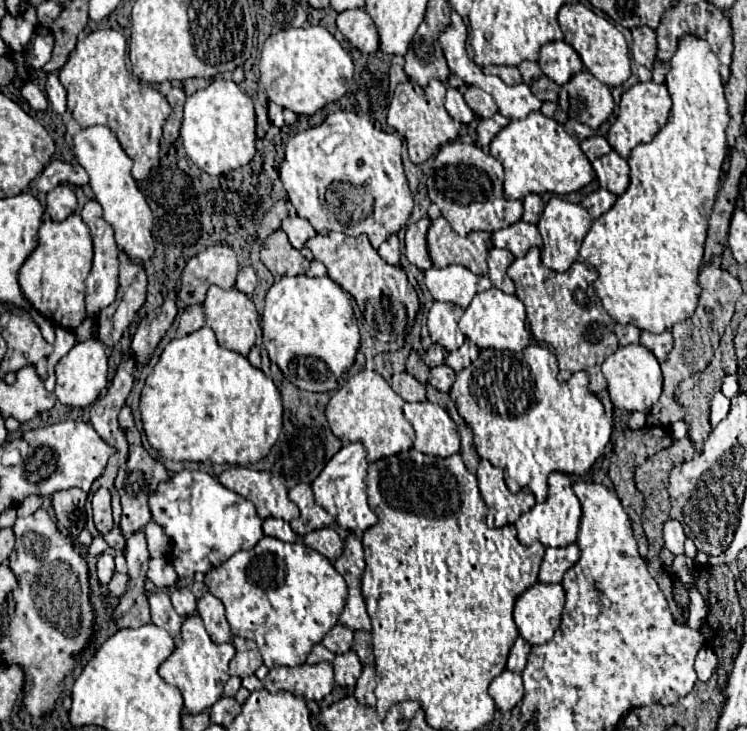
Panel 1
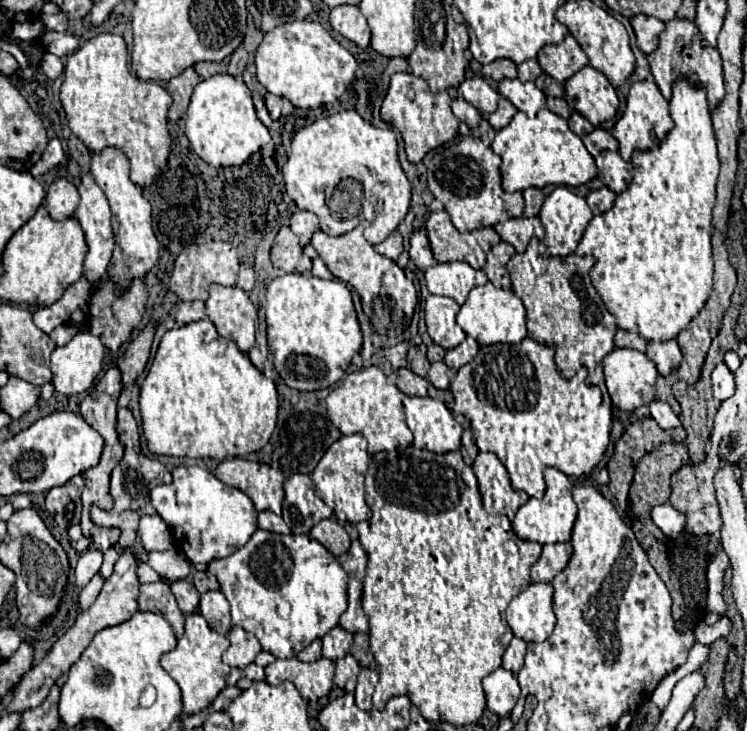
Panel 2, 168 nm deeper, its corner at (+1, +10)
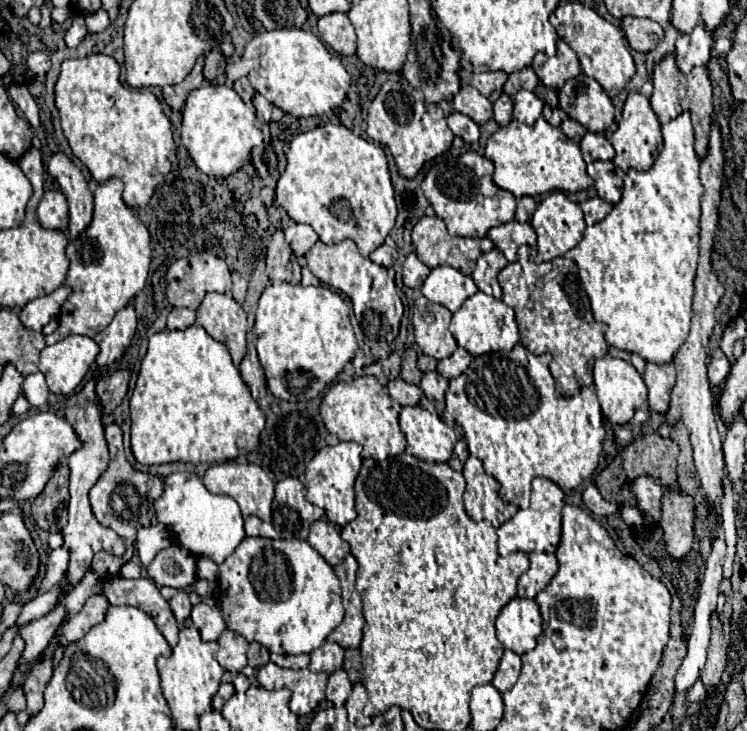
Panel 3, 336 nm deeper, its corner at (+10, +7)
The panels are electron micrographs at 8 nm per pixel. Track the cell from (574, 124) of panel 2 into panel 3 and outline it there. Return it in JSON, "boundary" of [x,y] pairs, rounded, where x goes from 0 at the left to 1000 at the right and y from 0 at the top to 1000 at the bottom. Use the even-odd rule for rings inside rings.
{"boundary":[[[766,161],[755,164],[755,167],[750,170],[750,175],[752,175],[752,181],[755,181],[768,197],[774,197],[774,194],[779,192],[779,186],[784,183],[784,175],[782,175],[779,170],[774,170],[771,164],[766,164]]]}

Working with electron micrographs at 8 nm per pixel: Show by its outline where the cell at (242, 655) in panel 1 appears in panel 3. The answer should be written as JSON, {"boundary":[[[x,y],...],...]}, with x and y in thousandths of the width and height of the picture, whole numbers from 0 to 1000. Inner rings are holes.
{"boundary":[[[300,862],[292,873],[292,881],[295,881],[295,889],[289,892],[292,908],[316,925],[329,911],[332,878],[327,876],[327,870],[311,862]]]}

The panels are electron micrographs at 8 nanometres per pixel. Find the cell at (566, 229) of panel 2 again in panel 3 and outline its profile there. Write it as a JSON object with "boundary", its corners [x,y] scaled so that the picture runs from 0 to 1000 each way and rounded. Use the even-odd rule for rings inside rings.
{"boundary":[[[740,261],[734,271],[728,271],[718,290],[715,290],[715,298],[712,298],[712,312],[718,315],[719,324],[719,350],[716,358],[719,361],[734,358],[734,356],[742,356],[752,347],[758,347],[763,339],[768,339],[776,326],[779,326],[779,317],[784,312],[782,306],[782,295],[779,295],[779,287],[771,276],[760,274],[758,265],[754,261]]]}

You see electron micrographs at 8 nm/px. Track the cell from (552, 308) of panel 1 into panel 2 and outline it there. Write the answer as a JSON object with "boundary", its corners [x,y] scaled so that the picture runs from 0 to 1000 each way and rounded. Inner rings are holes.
{"boundary":[[[714,327],[703,346],[692,346],[681,354],[679,368],[689,404],[705,423],[705,453],[722,469],[743,477],[743,497],[748,510],[762,518],[775,502],[786,502],[786,521],[791,527],[807,527],[807,488],[823,477],[821,461],[826,456],[823,434],[810,423],[802,401],[788,384],[788,368],[794,352],[727,352],[722,349],[722,330]]]}

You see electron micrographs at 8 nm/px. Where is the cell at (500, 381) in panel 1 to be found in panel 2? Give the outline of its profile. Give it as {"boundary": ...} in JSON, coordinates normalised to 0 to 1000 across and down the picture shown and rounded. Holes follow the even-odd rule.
{"boundary":[[[703,461],[695,472],[652,472],[641,477],[628,499],[612,508],[612,516],[604,524],[609,543],[606,562],[631,576],[641,617],[660,617],[681,644],[687,669],[703,672],[716,683],[724,683],[730,674],[727,644],[732,639],[743,639],[762,653],[788,647],[807,628],[819,585],[819,560],[807,554],[802,529],[783,524],[786,508],[778,505],[767,518],[756,518],[748,513],[740,486],[743,480],[738,475],[724,472],[711,461]]]}

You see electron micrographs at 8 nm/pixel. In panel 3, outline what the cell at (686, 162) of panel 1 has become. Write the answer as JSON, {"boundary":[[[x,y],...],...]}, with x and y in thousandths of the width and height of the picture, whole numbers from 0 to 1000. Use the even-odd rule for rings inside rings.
{"boundary":[[[916,150],[902,164],[886,170],[886,186],[889,202],[873,230],[865,235],[843,230],[835,241],[830,276],[822,279],[809,301],[787,309],[774,337],[755,347],[774,361],[776,383],[790,408],[795,435],[814,446],[811,468],[878,498],[900,495],[902,482],[916,471],[924,454],[937,328],[937,276],[942,268],[937,216],[929,208],[929,172],[924,153]]]}

